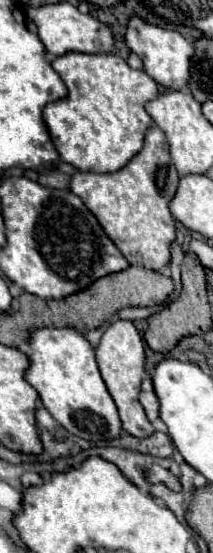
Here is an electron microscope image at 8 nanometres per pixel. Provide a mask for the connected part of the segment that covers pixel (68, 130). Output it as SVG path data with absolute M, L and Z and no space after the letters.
M66 53L54 59L52 67L68 87L66 99L50 103L44 109L44 121L60 159L80 171L92 173L122 169L140 153L144 135L154 123L144 105L160 95L158 83L146 71L132 69L114 53Z

